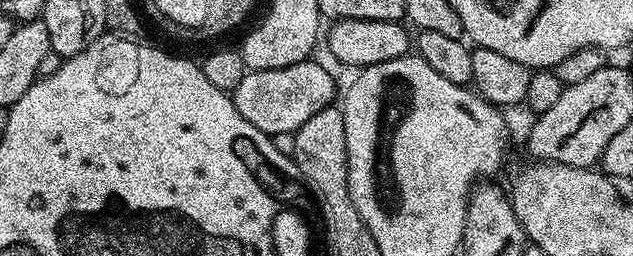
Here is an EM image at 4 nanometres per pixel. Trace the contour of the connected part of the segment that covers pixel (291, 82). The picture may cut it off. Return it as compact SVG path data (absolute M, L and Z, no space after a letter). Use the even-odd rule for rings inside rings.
M299 61L281 69L254 69L245 72L242 83L232 90L230 103L246 123L254 123L258 131L269 135L295 133L310 115L329 108L336 97L336 81L316 62Z

